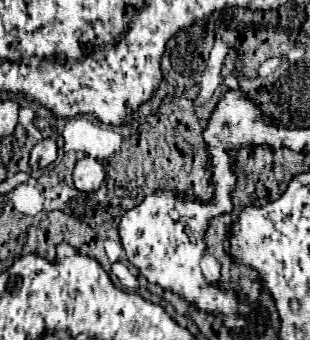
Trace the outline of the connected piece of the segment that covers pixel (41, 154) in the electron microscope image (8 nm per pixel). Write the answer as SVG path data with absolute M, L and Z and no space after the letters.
M52 138L40 140L30 152L30 162L28 162L30 168L40 170L40 168L46 168L48 164L52 164L56 160L56 150L58 150L58 146Z

